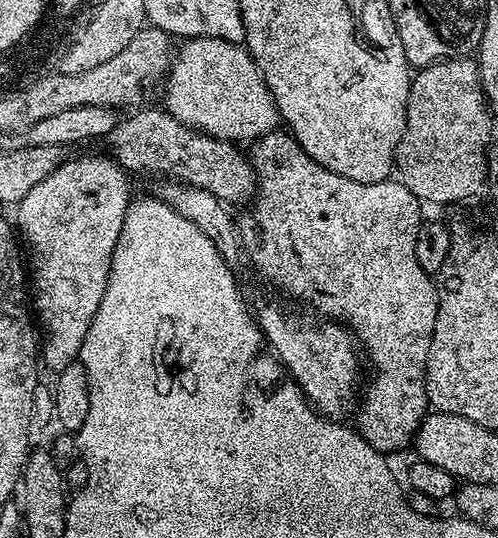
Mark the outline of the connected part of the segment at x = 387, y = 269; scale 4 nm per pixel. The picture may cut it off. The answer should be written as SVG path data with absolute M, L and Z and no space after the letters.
M275 131L272 133L265 133L262 138L253 146L254 153L252 152L252 164L254 166L254 171L256 174L257 184L260 186L260 192L253 198L254 206L251 207L250 210L247 211L246 214L243 215L242 221L240 217L240 245L244 250L244 257L247 257L248 260L254 264L254 269L259 273L260 276L263 277L266 281L271 281L272 284L275 285L278 289L283 289L284 292L287 293L290 297L299 297L300 300L303 301L306 305L311 305L312 308L315 309L316 312L322 313L323 318L329 319L335 323L344 323L346 328L351 330L356 338L357 344L361 346L364 350L366 348L366 353L370 356L370 361L374 364L374 369L378 374L375 375L374 378L371 379L370 382L365 382L364 388L360 393L360 404L357 406L358 409L358 422L356 422L356 428L361 437L366 440L372 447L376 447L380 450L380 452L385 453L387 455L393 455L397 449L402 449L411 444L414 440L414 435L417 433L418 428L420 427L420 423L424 420L427 415L428 410L431 408L430 400L428 399L428 395L426 394L426 364L428 363L428 359L430 358L430 344L432 343L432 339L434 338L434 324L436 323L436 315L438 314L438 286L436 284L435 278L424 271L424 267L420 267L420 262L416 259L416 235L420 231L420 227L422 226L424 220L424 214L422 214L423 206L420 204L419 199L416 195L412 195L412 191L408 191L408 187L403 185L401 180L398 179L387 179L385 181L381 181L380 183L376 183L375 185L369 185L368 183L356 183L352 179L344 179L340 175L336 175L336 171L328 171L323 165L320 163L316 163L316 159L312 159L309 157L305 151L300 147L300 143L297 141L295 137L293 137L289 132L286 131Z

